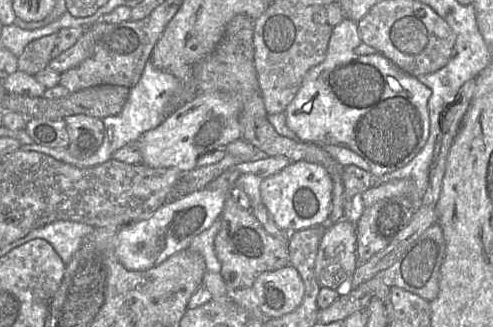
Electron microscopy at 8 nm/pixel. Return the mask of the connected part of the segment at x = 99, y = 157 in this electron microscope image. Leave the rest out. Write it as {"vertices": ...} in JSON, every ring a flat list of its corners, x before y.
{"vertices":[[149,60,138,83,130,89,129,97,122,111,115,116,102,119,104,124,104,138,98,150,90,157,85,159,75,158,68,150,55,149,38,144,22,145,21,150,28,152,38,152,50,156,58,161,67,163,78,168,88,168,103,164,112,158,112,155,128,144,138,141,143,133,158,127,171,111,171,103,174,95,180,87,179,80,169,72,162,71,155,67]]}

